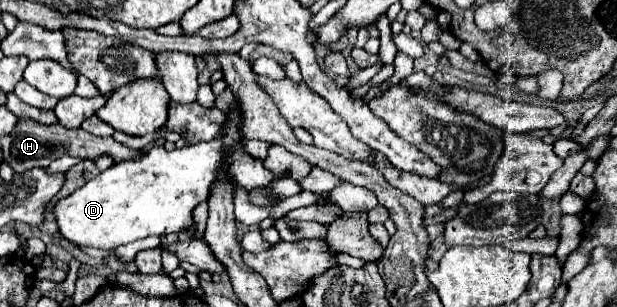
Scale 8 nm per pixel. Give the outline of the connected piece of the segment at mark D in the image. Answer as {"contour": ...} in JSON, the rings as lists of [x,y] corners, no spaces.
{"contour":[[[216,138],[172,150],[164,144],[154,144],[148,154],[110,166],[80,190],[62,198],[54,208],[60,234],[74,244],[114,250],[146,236],[182,232],[194,224],[192,212],[200,202],[208,200],[220,172],[226,172],[234,188],[242,188],[248,194],[256,188],[268,188],[278,178],[264,168],[264,160],[250,156],[242,142],[224,148],[224,142]]]}

